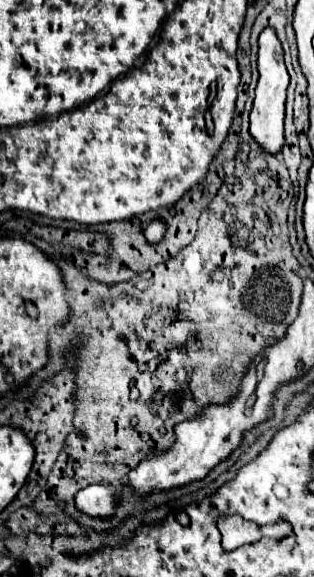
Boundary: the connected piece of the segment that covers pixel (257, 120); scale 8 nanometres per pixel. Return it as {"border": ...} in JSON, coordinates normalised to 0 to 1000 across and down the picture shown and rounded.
{"border":[[[850,45],[825,62],[825,142],[812,153],[812,177],[799,191],[799,222],[793,229],[806,239],[863,267],[882,267],[908,246],[901,239],[901,205],[908,205],[908,159],[920,149],[920,128],[901,104],[901,80],[882,66],[882,55],[869,45]]]}

